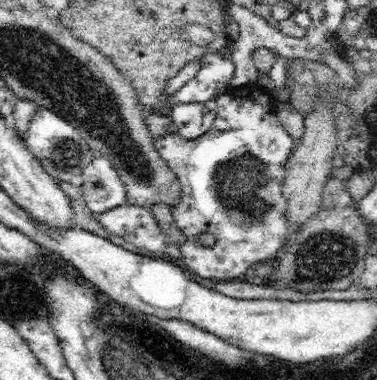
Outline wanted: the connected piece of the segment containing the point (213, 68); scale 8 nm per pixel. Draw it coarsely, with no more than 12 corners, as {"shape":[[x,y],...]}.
{"shape":[[219,52],[201,57],[199,73],[168,98],[207,102],[229,84],[235,63]]}

